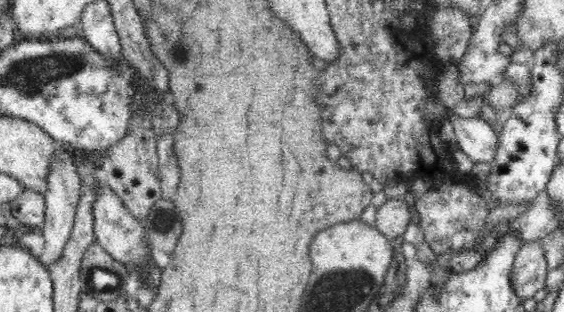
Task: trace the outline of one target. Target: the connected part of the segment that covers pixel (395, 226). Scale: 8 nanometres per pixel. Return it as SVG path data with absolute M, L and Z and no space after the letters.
M388 199L376 212L375 227L393 242L402 239L411 219L409 205L405 201Z

